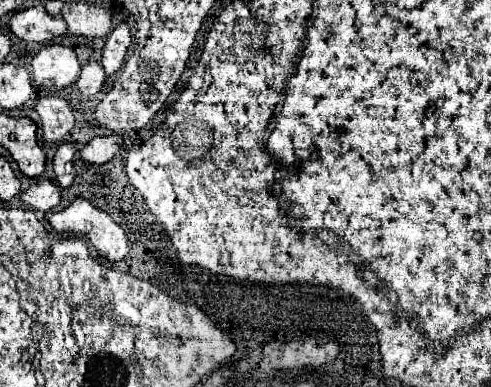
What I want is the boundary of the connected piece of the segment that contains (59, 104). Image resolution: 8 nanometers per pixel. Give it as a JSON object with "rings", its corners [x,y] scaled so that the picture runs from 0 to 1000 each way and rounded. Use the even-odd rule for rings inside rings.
{"rings":[[[122,248],[81,253],[69,274],[86,315],[86,351],[94,367],[122,367],[147,331],[151,300],[138,264]]]}

